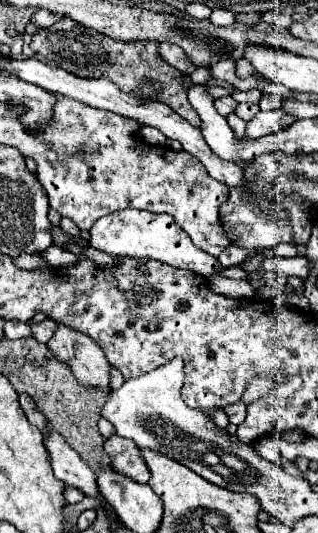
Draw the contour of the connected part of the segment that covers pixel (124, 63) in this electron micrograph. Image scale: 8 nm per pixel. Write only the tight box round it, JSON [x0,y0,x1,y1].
[30,17,200,127]

